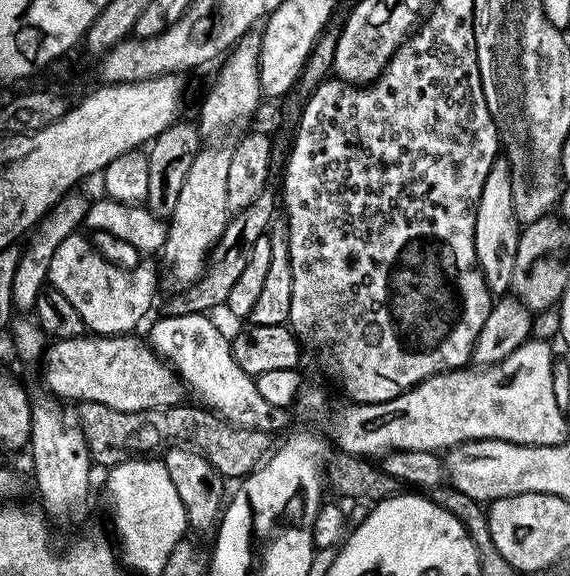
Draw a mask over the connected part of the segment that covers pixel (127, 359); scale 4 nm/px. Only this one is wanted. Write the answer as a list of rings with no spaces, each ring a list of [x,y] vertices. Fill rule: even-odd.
[[[84,334],[69,340],[54,341],[42,357],[43,380],[47,383],[46,391],[60,401],[99,402],[122,412],[140,412],[154,408],[168,408],[170,404],[180,403],[184,399],[185,385],[176,375],[175,369],[162,356],[154,351],[151,345],[138,340],[138,335],[96,336]]]

